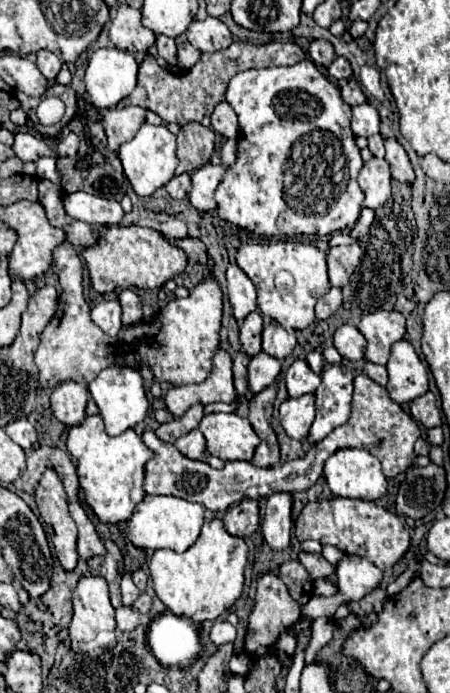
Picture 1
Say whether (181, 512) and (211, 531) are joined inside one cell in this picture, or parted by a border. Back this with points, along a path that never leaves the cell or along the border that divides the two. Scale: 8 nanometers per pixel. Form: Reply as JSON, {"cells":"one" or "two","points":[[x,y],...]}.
{"cells":"two","points":[[150,553],[157,549],[170,549],[179,553],[185,552],[192,544],[196,543],[202,526],[207,519]]}

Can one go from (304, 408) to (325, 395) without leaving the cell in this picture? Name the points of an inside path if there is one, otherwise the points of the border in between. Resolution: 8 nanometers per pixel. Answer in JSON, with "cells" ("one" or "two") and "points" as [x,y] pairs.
{"cells":"two","points":[[306,442],[308,434],[310,433],[310,428],[312,427],[312,424],[314,423],[316,417],[315,393]]}

